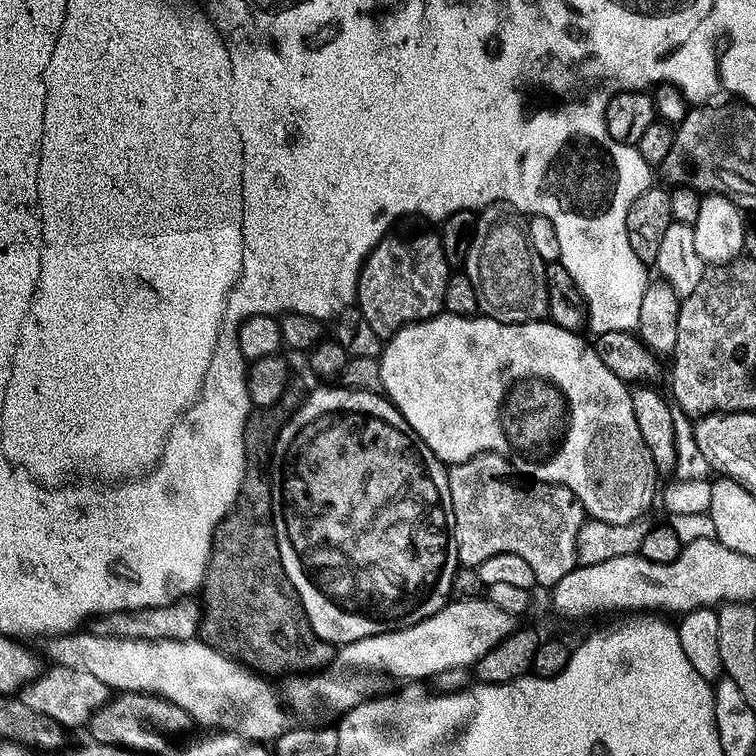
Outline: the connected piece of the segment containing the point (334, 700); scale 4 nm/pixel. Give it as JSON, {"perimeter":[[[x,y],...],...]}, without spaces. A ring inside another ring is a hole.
{"perimeter":[[[487,598],[452,600],[442,610],[430,614],[416,624],[407,624],[394,632],[383,632],[358,642],[341,644],[336,648],[332,663],[311,674],[292,674],[279,682],[265,678],[261,673],[245,666],[203,639],[194,640],[139,640],[94,634],[90,630],[77,630],[47,637],[43,641],[43,655],[58,667],[84,670],[94,674],[110,690],[121,692],[148,692],[161,696],[186,710],[196,724],[205,724],[208,730],[227,730],[253,742],[275,742],[282,734],[295,728],[318,728],[339,721],[341,715],[354,706],[364,704],[381,694],[391,693],[413,682],[424,682],[427,676],[448,672],[451,668],[471,669],[498,642],[517,631],[517,617],[494,606]]]}

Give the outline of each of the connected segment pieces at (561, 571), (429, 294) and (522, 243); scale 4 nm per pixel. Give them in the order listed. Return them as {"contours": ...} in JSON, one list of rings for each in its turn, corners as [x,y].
{"contours":[[[[484,452],[481,456],[451,465],[448,468],[448,481],[461,565],[478,566],[486,562],[486,558],[494,558],[494,554],[518,554],[518,558],[523,558],[530,570],[534,570],[534,578],[540,586],[557,584],[566,578],[566,574],[570,574],[572,568],[577,567],[576,547],[586,513],[582,502],[578,502],[576,495],[565,484],[525,482],[514,475],[514,469],[505,456],[493,452]]],[[[435,231],[417,236],[383,236],[372,248],[356,283],[355,307],[362,310],[374,334],[390,338],[408,324],[429,320],[444,312],[450,269],[442,242]]],[[[499,200],[494,202],[477,215],[474,242],[470,242],[470,254],[466,254],[466,262],[462,270],[470,278],[470,282],[474,282],[474,290],[480,299],[479,311],[487,316],[488,319],[501,320],[504,324],[529,324],[531,320],[542,320],[548,316],[548,264],[542,258],[538,258],[538,253],[535,252],[534,246],[530,246],[528,220],[525,213],[509,206],[506,201]]]]}

